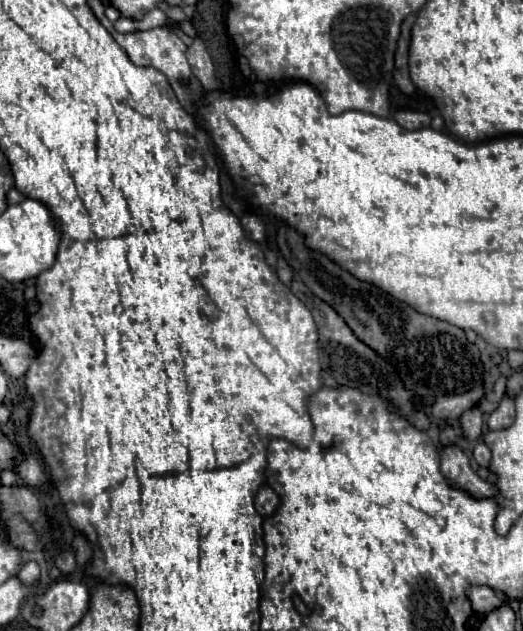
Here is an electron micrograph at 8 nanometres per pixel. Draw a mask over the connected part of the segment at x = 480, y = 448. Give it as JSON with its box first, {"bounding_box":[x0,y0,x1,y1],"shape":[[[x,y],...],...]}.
{"bounding_box":[473,443,491,467],"shape":[[[477,443],[477,445],[475,445],[473,457],[475,457],[475,461],[477,461],[481,467],[489,467],[489,463],[491,463],[491,451],[489,451],[489,447],[487,447],[485,443]]]}

